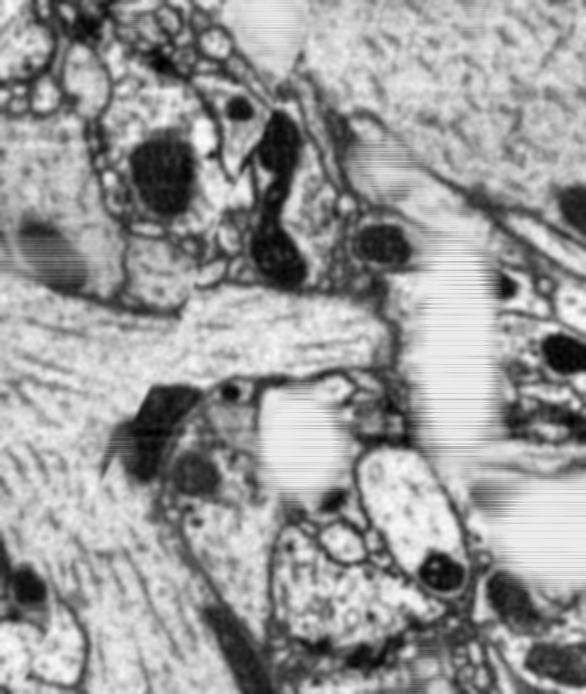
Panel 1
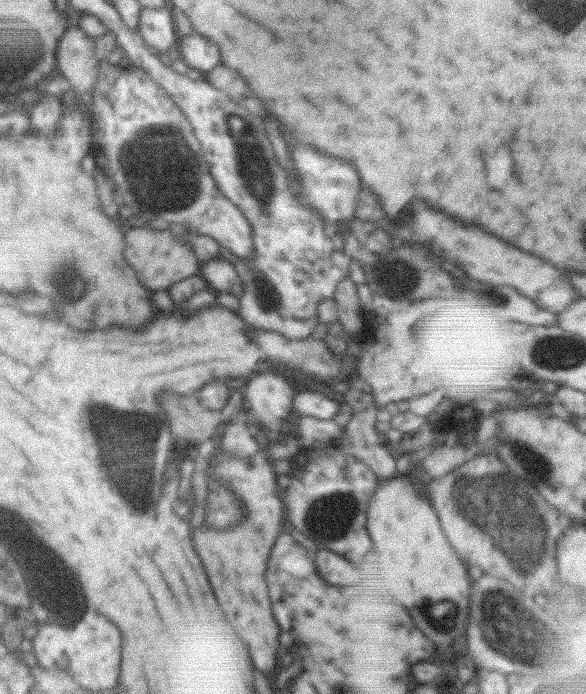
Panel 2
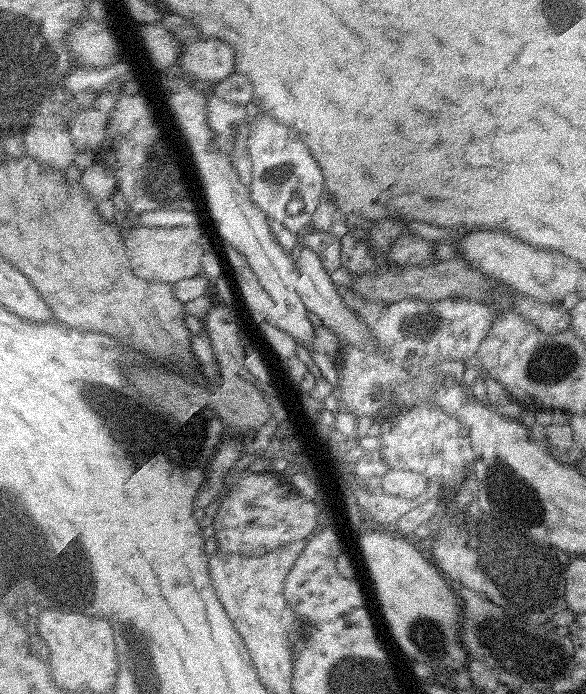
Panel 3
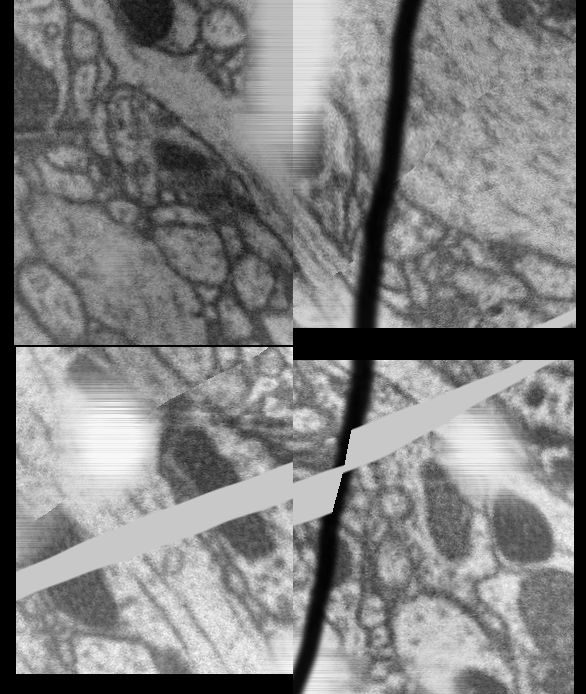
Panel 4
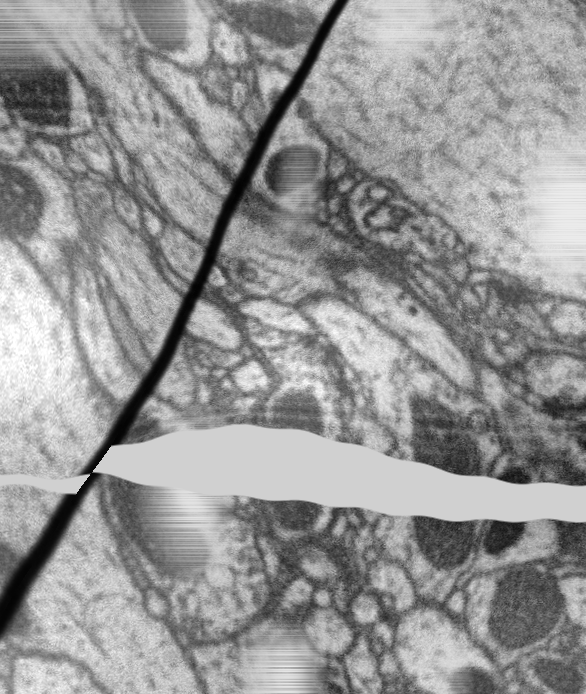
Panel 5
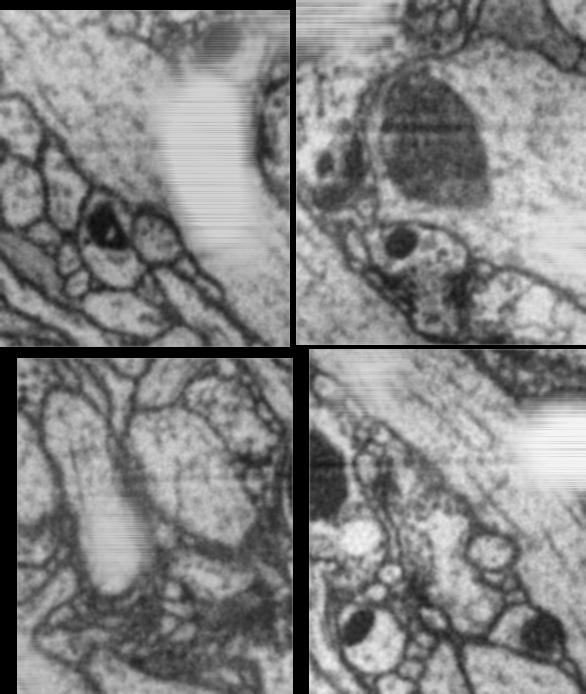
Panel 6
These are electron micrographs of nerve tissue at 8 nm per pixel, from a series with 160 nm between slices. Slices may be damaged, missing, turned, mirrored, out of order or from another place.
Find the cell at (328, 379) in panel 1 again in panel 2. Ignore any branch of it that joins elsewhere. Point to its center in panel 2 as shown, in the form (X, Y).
(311, 403)

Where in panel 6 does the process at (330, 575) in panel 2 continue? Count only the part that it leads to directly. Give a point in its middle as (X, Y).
(373, 641)

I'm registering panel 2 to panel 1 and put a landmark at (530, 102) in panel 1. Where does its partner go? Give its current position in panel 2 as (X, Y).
(539, 105)

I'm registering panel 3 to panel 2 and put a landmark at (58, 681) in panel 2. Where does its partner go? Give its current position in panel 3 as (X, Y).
(36, 679)

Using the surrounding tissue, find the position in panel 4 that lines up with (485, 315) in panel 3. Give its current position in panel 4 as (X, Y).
(481, 295)

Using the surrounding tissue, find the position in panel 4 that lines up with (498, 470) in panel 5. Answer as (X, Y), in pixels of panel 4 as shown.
(500, 520)

